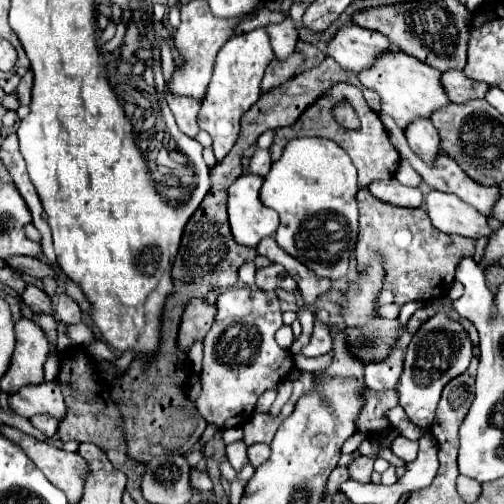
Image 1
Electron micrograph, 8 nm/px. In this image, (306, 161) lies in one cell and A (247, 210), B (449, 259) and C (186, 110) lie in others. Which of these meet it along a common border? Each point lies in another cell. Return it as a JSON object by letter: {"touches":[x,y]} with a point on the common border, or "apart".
{"A":{"touches":[268,206]},"B":{"touches":[358,216]},"C":"apart"}

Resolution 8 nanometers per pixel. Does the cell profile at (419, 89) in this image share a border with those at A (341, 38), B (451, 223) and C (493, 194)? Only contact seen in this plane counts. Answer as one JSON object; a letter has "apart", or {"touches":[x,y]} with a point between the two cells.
{"A":{"touches":[376,58]},"B":"apart","C":{"touches":[393,120]}}

